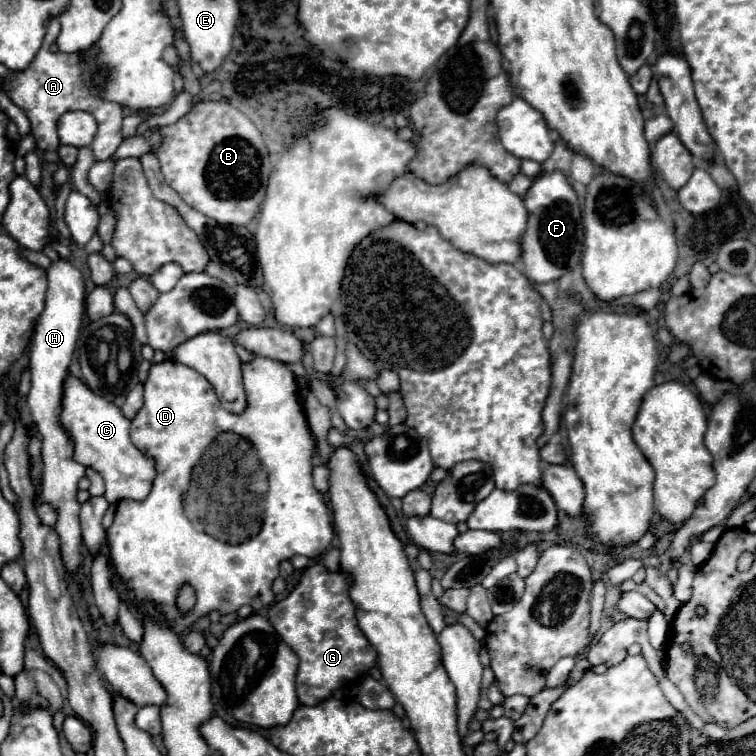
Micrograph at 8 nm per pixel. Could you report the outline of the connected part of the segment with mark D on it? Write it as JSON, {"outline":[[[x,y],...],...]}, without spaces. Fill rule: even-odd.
{"outline":[[[254,357],[252,363],[244,363],[242,373],[248,395],[248,407],[244,413],[234,415],[220,405],[218,397],[214,395],[214,387],[198,371],[188,369],[186,365],[170,359],[156,363],[152,365],[148,381],[144,383],[144,405],[132,419],[130,439],[146,457],[156,461],[156,479],[146,499],[118,501],[114,523],[106,531],[106,543],[112,565],[128,589],[130,603],[138,607],[142,601],[152,601],[156,613],[160,613],[166,619],[166,627],[172,629],[176,635],[182,635],[190,625],[194,625],[200,617],[204,617],[210,611],[228,615],[238,611],[242,605],[250,605],[254,611],[270,607],[276,599],[276,595],[272,595],[272,583],[278,577],[278,565],[286,559],[292,559],[294,555],[306,555],[308,559],[318,559],[328,549],[334,537],[330,509],[324,497],[312,485],[310,459],[312,453],[316,451],[316,445],[310,437],[310,429],[298,401],[296,393],[298,387],[294,373],[284,363],[266,357]],[[224,431],[232,431],[238,435],[238,479],[232,479],[232,497],[230,497],[232,511],[226,513],[228,515],[226,537],[220,537],[220,541],[224,543],[218,543],[218,539],[206,535],[202,529],[196,529],[192,521],[188,521],[182,507],[182,493],[190,487],[192,467],[196,465],[204,449],[216,439],[216,435]],[[184,583],[190,583],[198,595],[196,607],[188,615],[178,613],[174,605],[176,595]]]}

